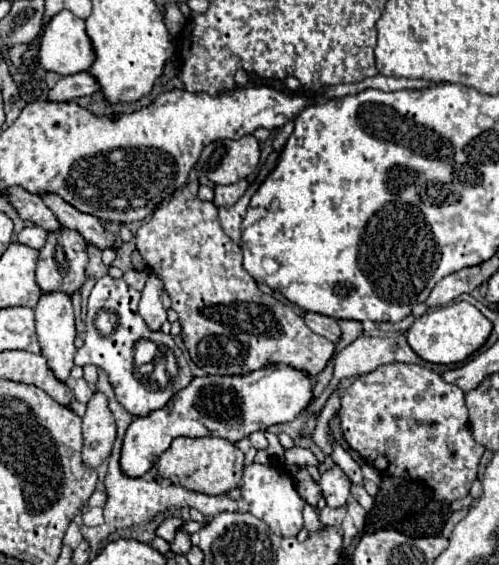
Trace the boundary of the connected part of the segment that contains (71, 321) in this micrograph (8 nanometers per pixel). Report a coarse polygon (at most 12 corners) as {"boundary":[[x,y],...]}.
{"boundary":[[45,293],[35,325],[47,367],[69,381],[77,353],[67,293]]}

